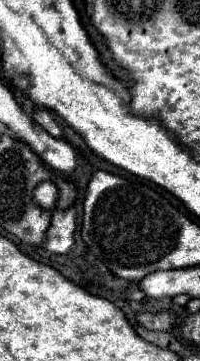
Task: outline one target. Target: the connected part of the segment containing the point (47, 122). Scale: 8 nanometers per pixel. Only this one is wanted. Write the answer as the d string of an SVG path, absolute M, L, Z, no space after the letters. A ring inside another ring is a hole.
M39 111L39 113L35 113L35 121L37 121L49 135L53 135L53 137L57 137L57 139L63 139L63 133L61 133L59 125L53 121L53 117L49 115L49 111Z

